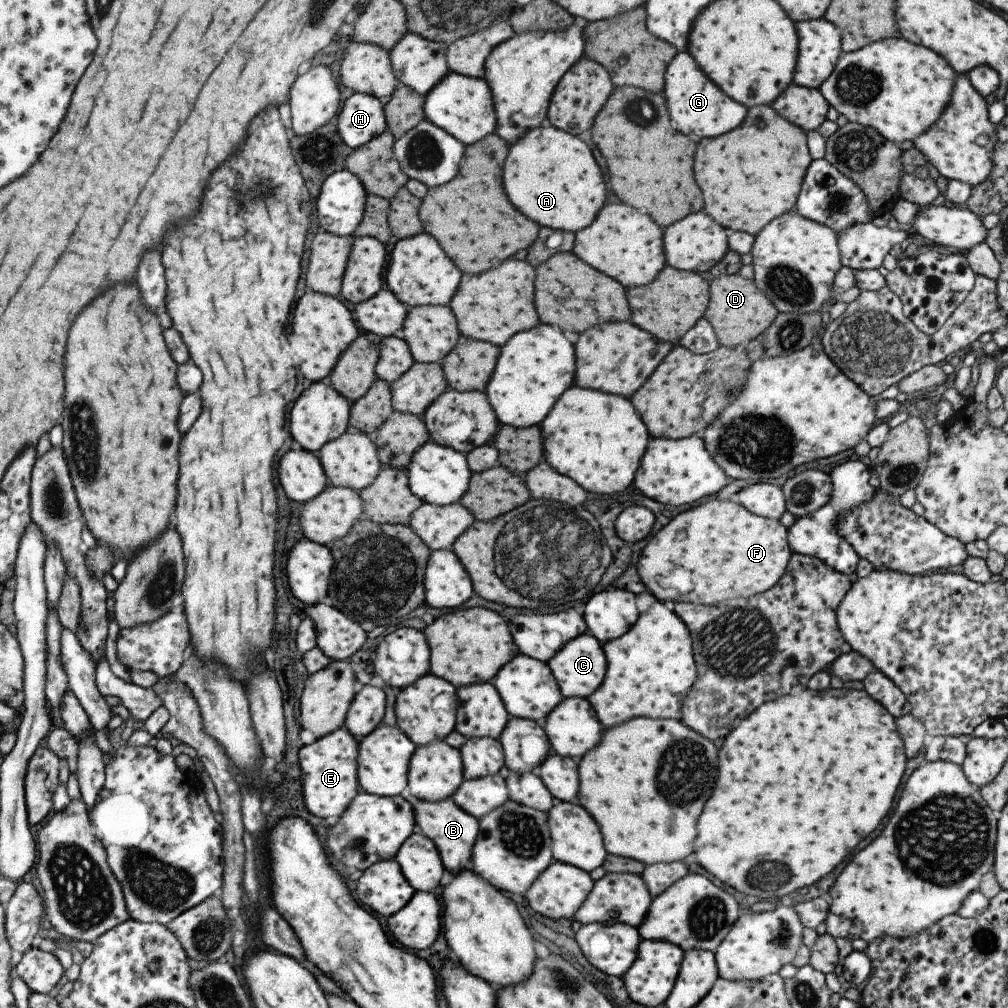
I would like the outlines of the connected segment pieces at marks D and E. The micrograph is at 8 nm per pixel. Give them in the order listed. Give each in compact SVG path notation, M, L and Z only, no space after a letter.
M737 273L719 274L708 281L708 303L703 317L711 325L719 345L744 345L759 336L774 321L778 310L751 279Z
M343 726L300 748L305 804L321 820L327 816L342 816L357 795L358 751L358 738Z

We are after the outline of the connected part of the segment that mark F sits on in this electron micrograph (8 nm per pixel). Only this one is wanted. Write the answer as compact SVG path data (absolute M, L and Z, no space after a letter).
M713 498L676 514L647 541L635 568L646 590L657 601L717 604L727 598L747 598L771 588L783 572L792 555L787 544L786 528L777 519L750 513L733 500Z

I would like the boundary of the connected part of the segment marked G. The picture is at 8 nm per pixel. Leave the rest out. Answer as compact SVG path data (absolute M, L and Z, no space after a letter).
M678 52L665 67L663 73L663 94L668 118L675 122L675 130L683 134L695 134L699 138L713 138L723 132L729 132L739 126L745 118L745 108L721 92L695 64L693 57Z

